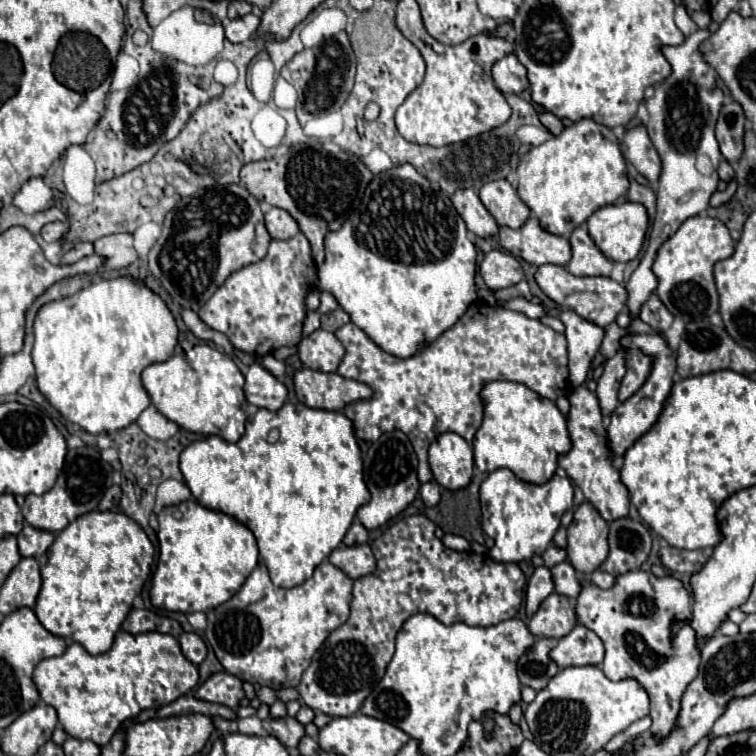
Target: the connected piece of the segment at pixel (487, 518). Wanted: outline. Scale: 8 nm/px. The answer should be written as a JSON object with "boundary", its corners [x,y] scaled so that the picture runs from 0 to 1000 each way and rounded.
{"boundary":[[[672,619],[653,622],[635,643],[638,667],[638,698],[653,712],[651,738],[659,743],[693,743],[704,735],[717,733],[728,720],[741,696],[749,675],[759,667],[759,646],[751,632],[733,630],[728,638],[709,643],[690,638]]]}

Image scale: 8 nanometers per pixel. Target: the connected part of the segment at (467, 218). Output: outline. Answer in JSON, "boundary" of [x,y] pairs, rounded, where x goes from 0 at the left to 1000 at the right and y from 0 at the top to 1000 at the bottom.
{"boundary":[[[606,251],[598,259],[598,267],[624,310],[635,315],[653,315],[659,310],[661,299],[656,296],[651,283],[640,275],[627,251]]]}

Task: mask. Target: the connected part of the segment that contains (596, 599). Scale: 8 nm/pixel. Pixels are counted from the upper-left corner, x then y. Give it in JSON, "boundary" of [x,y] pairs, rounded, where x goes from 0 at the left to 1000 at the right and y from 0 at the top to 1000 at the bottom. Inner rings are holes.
{"boundary":[[[836,754],[820,759],[815,772],[804,780],[770,767],[762,815],[775,831],[786,833],[799,849],[802,868],[796,889],[807,899],[839,897],[860,921],[862,979],[870,981],[892,966],[897,939],[907,907],[921,897],[926,881],[926,854],[913,828],[913,786],[892,762],[870,765],[862,757]],[[889,823],[905,823],[897,836],[889,836]]]}

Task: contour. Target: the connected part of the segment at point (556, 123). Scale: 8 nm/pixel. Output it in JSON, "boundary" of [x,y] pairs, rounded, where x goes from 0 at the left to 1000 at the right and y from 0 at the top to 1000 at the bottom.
{"boundary":[[[717,148],[717,151],[714,151],[714,161],[717,161],[730,177],[741,177],[741,175],[746,172],[743,161],[741,161],[733,151],[728,151],[728,148]]]}

